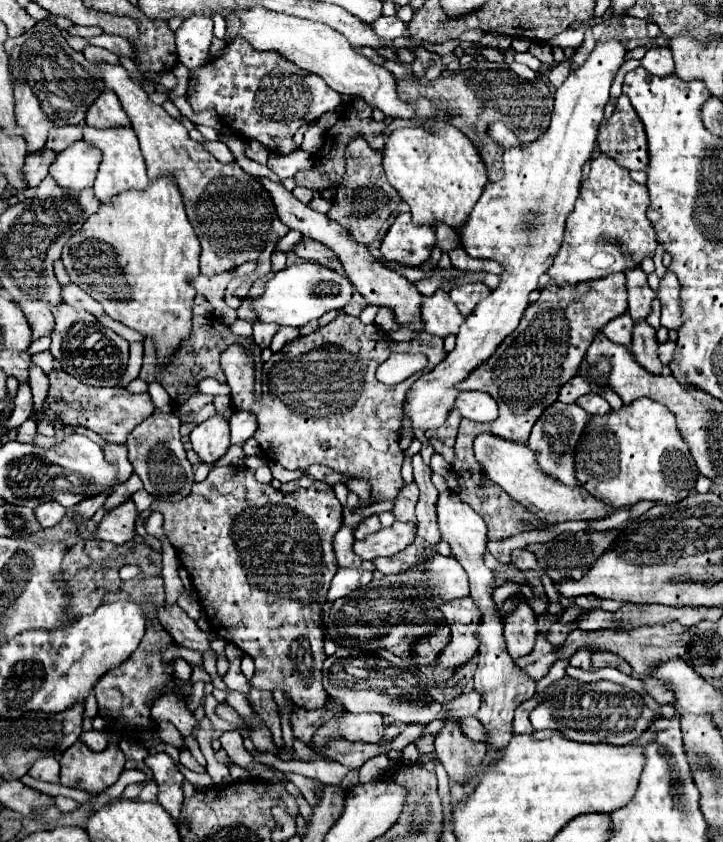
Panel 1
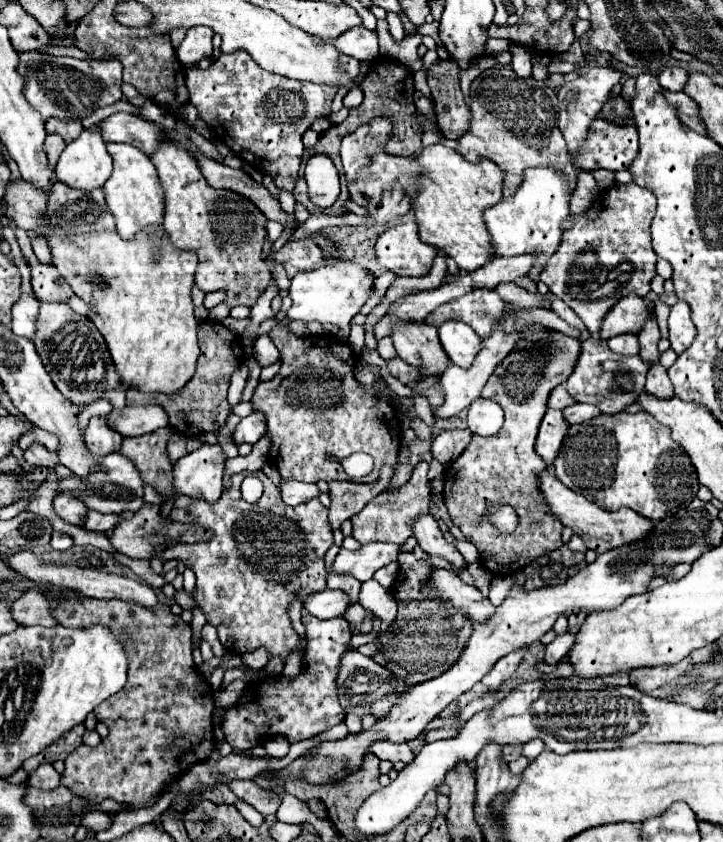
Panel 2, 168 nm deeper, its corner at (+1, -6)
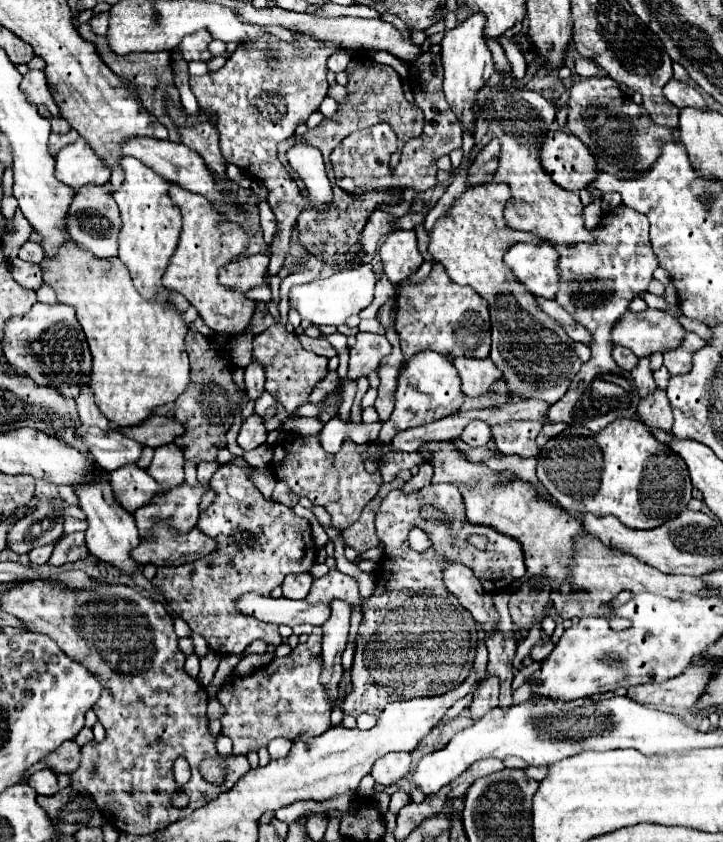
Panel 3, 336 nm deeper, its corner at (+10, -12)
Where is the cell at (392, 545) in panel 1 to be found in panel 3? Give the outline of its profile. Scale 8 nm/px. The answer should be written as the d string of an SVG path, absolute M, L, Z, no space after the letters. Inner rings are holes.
M330 569L324 577L314 579L312 589L306 597L308 603L330 603L332 599L344 599L350 605L358 603L358 581L338 569Z

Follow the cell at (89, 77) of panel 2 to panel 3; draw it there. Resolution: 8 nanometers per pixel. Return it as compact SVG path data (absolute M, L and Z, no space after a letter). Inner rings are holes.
M28 71L24 77L22 77L22 83L20 83L20 89L26 93L28 101L36 107L46 107L52 117L60 117L60 109L52 97L52 91L50 91L50 85L46 81L46 75L44 71Z

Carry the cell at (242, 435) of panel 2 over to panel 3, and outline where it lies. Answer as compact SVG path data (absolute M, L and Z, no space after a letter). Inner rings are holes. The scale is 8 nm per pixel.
M250 415L248 419L244 419L240 435L238 435L238 445L244 451L256 449L258 445L262 445L266 441L266 429L264 429L264 419L260 415Z

